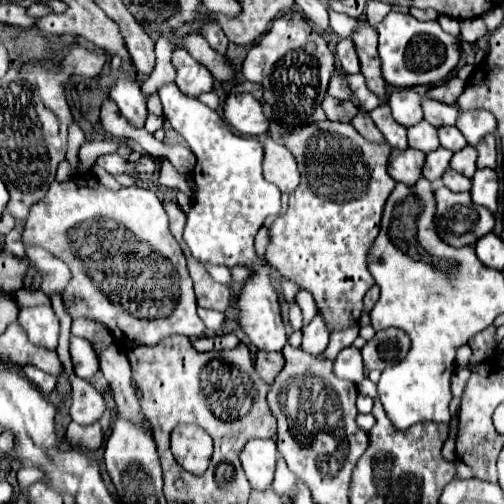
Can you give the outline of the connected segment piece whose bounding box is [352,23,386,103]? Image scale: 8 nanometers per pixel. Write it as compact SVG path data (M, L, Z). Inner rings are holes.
M360 23L352 33L352 41L354 41L356 53L360 57L362 75L366 79L368 89L372 93L376 93L386 103L386 83L382 79L380 57L378 57L378 51L376 51L376 45L378 45L376 29L368 23Z

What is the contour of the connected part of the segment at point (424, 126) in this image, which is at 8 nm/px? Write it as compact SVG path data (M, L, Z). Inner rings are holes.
M420 121L408 129L408 145L414 149L420 149L424 153L430 153L440 147L436 127L428 121Z

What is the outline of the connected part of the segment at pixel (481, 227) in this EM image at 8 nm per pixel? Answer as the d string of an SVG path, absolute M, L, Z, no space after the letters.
M448 187L436 189L436 227L440 237L454 247L470 245L492 231L494 217L488 209L472 203L470 193L454 193Z

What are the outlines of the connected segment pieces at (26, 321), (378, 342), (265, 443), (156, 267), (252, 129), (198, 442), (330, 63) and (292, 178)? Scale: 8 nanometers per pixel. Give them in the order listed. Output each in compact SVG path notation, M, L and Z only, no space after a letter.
M50 305L22 307L18 315L18 323L28 333L28 339L34 345L42 345L46 349L56 349L58 345L58 319Z
M396 327L376 331L376 335L366 341L362 347L362 357L364 357L364 367L368 371L372 369L386 369L396 363L400 363L410 349L410 337Z
M252 439L246 443L244 451L240 453L240 461L252 489L266 491L272 485L276 459L278 451L272 439Z
M74 175L68 181L54 181L46 197L32 205L24 233L24 247L38 245L62 259L70 271L72 279L62 291L64 309L72 319L86 317L102 323L112 335L118 333L118 345L122 347L122 335L136 345L158 345L164 337L186 335L196 339L204 333L204 323L196 313L196 299L192 289L192 279L186 269L186 259L168 229L168 215L156 197L156 193L142 189L138 185L110 191L98 183L92 175Z
M252 93L228 95L224 101L224 119L238 133L244 135L264 135L270 127L268 117L262 111L260 101Z
M178 425L172 431L172 453L192 475L202 475L212 455L212 439L198 427Z
M288 11L276 19L262 41L248 51L240 73L246 81L262 85L262 99L272 109L272 123L296 129L296 125L312 125L326 119L322 101L334 73L334 55L324 37L300 13Z
M272 137L262 139L264 145L264 177L266 181L278 185L282 193L294 193L300 185L300 173L292 153Z

